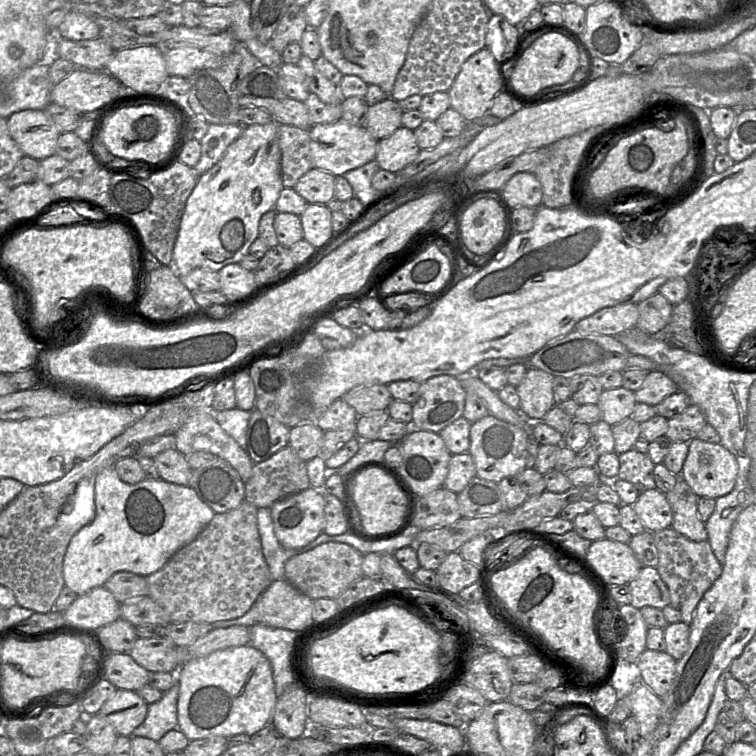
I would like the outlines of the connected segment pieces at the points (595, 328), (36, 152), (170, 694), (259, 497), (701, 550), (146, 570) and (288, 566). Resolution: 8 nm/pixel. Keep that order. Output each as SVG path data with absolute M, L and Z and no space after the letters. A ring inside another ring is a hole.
M623 303L603 308L581 319L575 329L579 332L616 336L636 327L639 318L637 304Z
M44 110L15 112L7 118L7 127L24 156L41 161L55 154L61 133Z
M176 682L172 688L163 693L163 697L149 704L145 720L130 737L145 737L156 742L170 730L178 729L177 702L179 685Z
M287 445L267 460L255 463L251 477L244 483L245 501L256 508L270 508L275 502L310 487L306 462Z
M668 527L652 532L658 551L657 570L668 587L670 605L679 610L682 622L690 625L698 603L704 593L722 573L722 565L714 555L708 541L695 542Z
M114 466L96 477L95 507L95 518L71 538L63 560L64 583L77 595L103 587L116 572L148 577L162 569L179 549L196 539L215 515L190 486L162 479L128 484L119 478Z
M326 542L291 557L285 563L284 579L312 600L336 599L348 586L363 577L363 554L354 547L340 542Z

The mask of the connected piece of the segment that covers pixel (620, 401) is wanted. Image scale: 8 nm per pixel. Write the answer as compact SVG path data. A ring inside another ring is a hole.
M622 386L603 390L597 402L601 420L610 426L631 417L635 404L634 392Z

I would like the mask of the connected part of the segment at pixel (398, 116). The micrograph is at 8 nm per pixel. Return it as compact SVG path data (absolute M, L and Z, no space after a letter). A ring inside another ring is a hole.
M388 97L369 106L365 127L376 139L381 140L402 126L403 112L399 102Z

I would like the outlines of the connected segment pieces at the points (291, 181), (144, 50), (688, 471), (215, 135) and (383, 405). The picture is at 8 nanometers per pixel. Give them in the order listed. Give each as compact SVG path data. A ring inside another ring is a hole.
M281 124L278 126L278 144L283 186L294 188L298 180L313 168L309 160L309 129Z
M157 45L115 51L104 70L134 91L160 90L168 77L164 49Z
M694 438L688 442L688 454L680 477L698 497L717 499L732 491L738 474L735 456L720 443Z
M241 124L208 125L208 131L203 139L200 141L201 157L194 167L199 176L203 175L205 172L211 169L221 159L228 146L240 137L244 127L247 126L242 126Z
M385 384L355 387L340 399L354 408L358 417L376 411L386 411L393 400L388 386Z

